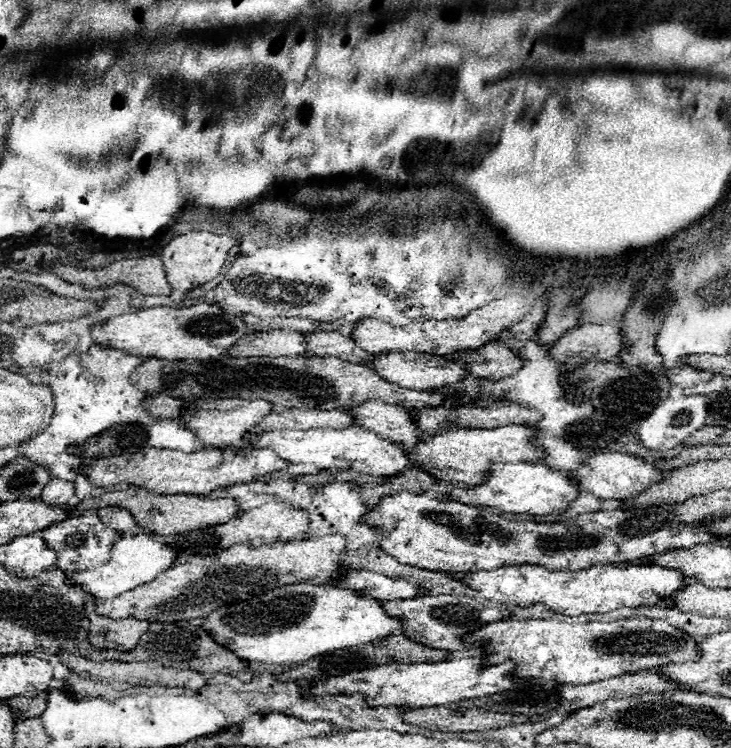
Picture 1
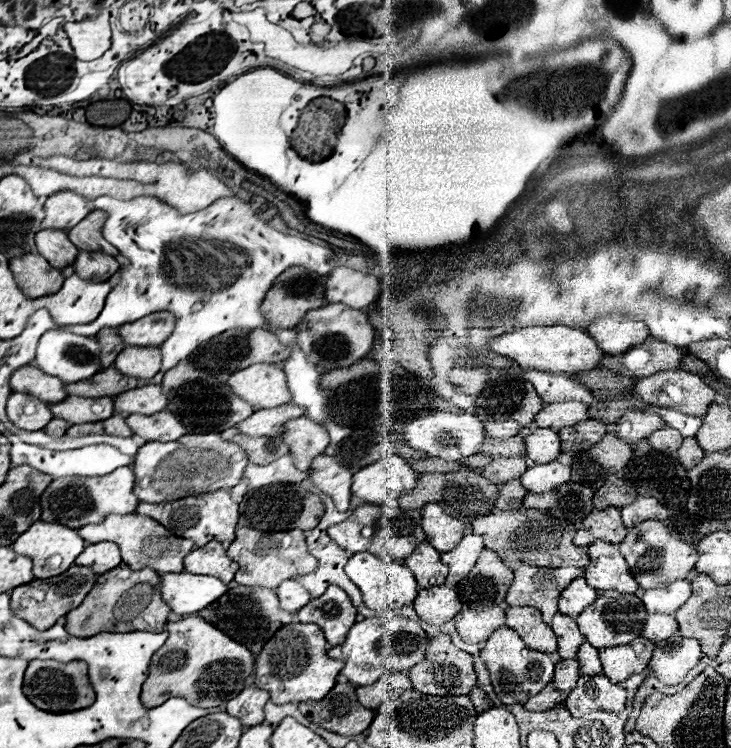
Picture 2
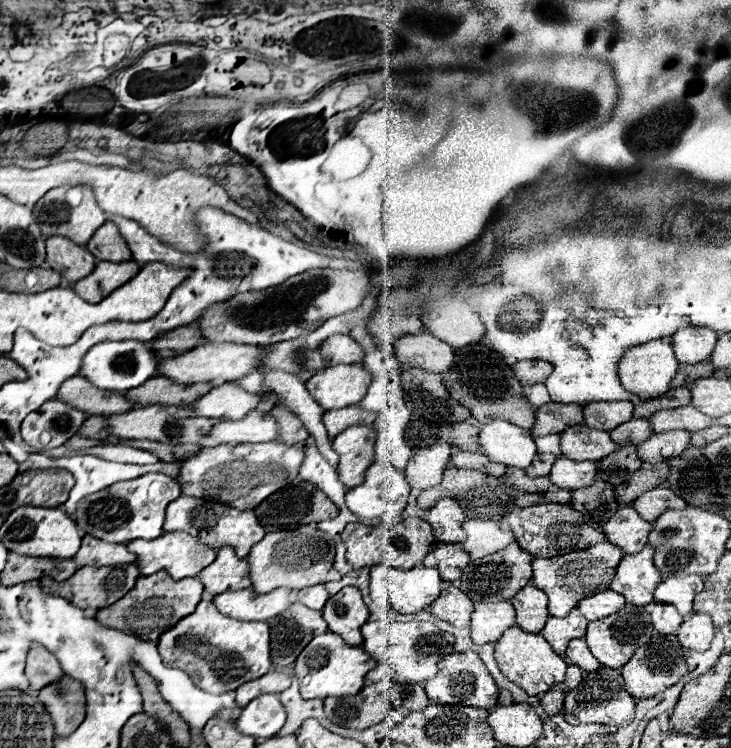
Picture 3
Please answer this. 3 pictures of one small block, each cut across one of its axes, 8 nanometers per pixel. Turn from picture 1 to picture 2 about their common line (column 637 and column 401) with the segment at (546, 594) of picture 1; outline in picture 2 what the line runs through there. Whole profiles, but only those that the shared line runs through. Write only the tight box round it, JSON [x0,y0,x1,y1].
[346,552,418,610]

